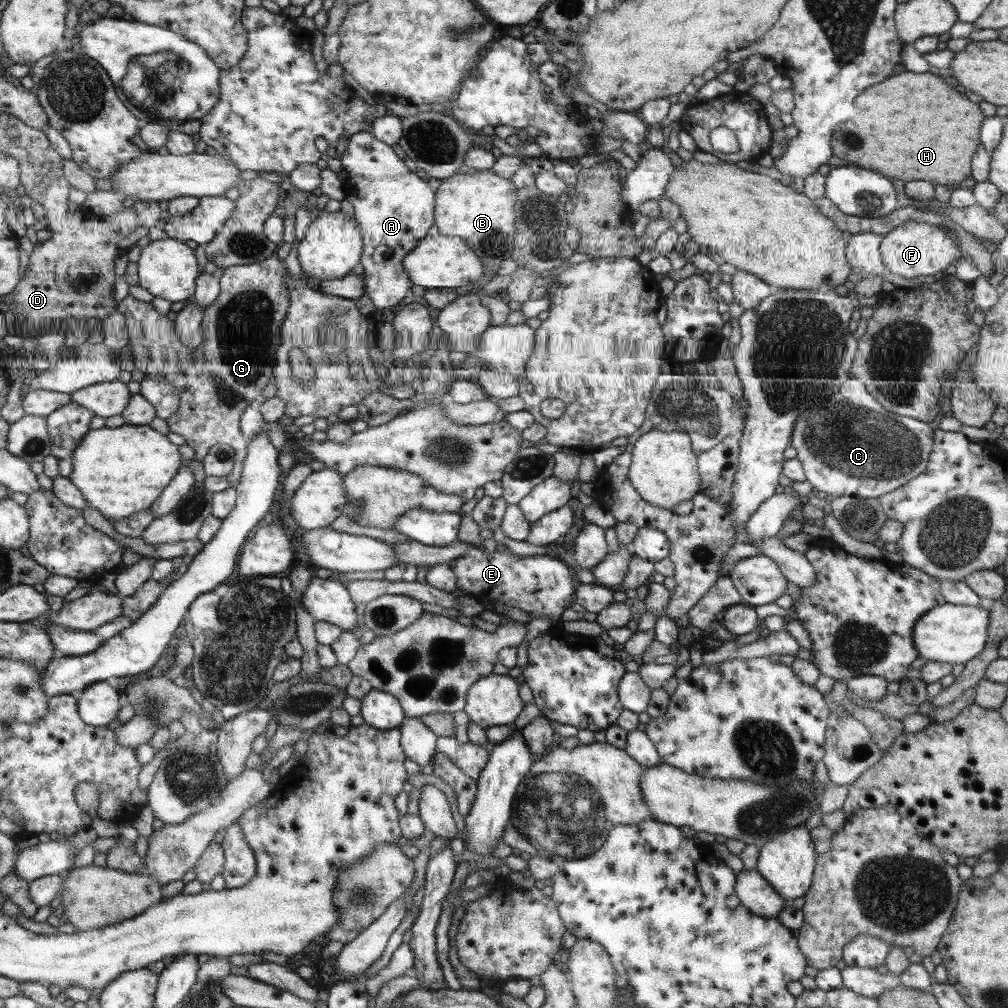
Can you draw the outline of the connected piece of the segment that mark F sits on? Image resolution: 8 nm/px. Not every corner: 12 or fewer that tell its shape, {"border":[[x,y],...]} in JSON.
{"border":[[911,221],[882,237],[889,274],[935,276],[960,258],[939,226]]}

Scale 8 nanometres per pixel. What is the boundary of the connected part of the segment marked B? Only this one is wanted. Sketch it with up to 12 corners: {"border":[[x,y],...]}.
{"border":[[462,166],[435,196],[439,235],[483,258],[483,279],[507,260],[517,190]]}

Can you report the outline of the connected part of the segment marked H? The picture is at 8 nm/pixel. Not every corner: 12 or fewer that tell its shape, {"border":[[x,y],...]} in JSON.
{"border":[[933,74],[863,90],[831,132],[849,165],[963,182],[983,120]]}

